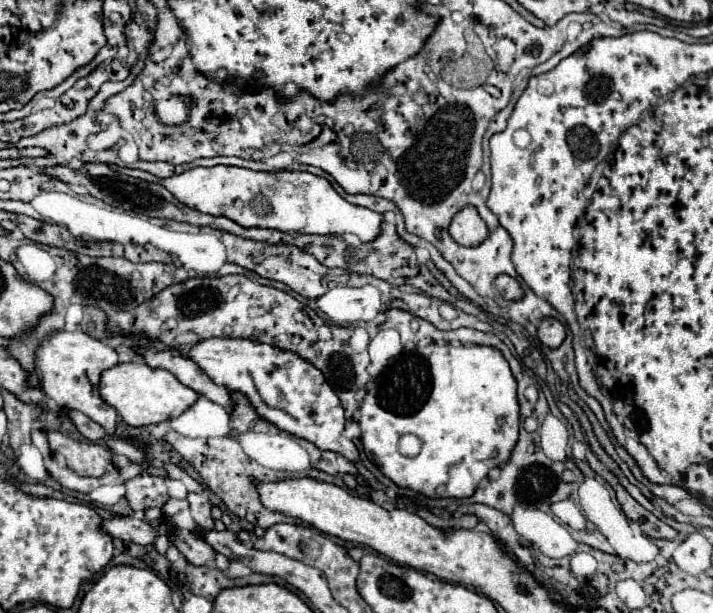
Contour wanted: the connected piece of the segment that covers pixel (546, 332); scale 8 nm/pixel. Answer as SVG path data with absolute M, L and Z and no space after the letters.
M543 320L539 324L539 340L547 348L559 348L565 340L565 326L557 320Z

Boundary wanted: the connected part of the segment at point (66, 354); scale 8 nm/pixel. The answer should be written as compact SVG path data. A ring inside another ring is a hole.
M55 330L47 336L47 344L39 344L35 350L35 364L43 392L49 398L53 398L61 408L73 408L87 414L91 420L103 426L107 436L113 436L117 430L117 412L101 400L97 386L101 372L115 366L117 362L119 356L115 348L79 330L77 332Z

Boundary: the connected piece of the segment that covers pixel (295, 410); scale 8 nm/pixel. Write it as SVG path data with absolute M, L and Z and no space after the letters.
M231 338L201 340L185 356L199 364L215 384L243 392L257 414L279 430L305 438L317 448L339 452L353 464L361 462L355 444L343 436L345 416L339 398L327 384L325 376L317 368L311 368L307 360L299 360L299 356L291 356L291 352L279 352L279 348L271 344Z

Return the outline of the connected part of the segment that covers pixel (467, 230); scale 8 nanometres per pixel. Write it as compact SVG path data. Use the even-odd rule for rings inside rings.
M463 208L463 212L459 212L459 216L455 216L455 220L451 222L449 232L461 246L479 246L489 234L475 208Z

